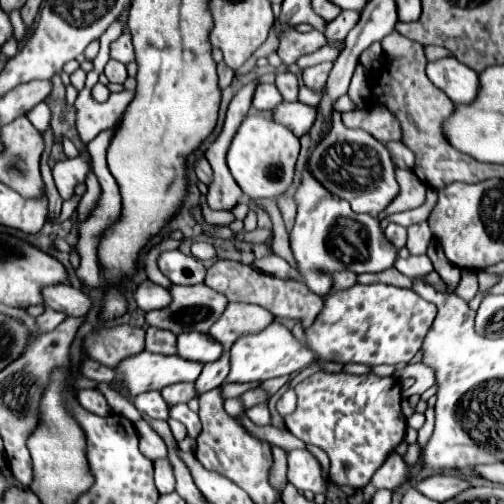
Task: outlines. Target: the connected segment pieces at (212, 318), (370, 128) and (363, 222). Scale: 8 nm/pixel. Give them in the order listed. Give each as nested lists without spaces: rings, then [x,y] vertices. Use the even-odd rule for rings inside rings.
[[[204,283],[200,285],[188,285],[188,287],[182,287],[182,285],[174,285],[170,289],[174,301],[160,309],[160,311],[150,311],[146,315],[146,321],[148,325],[154,325],[158,329],[168,329],[172,331],[174,335],[178,335],[180,331],[200,331],[200,333],[208,333],[208,329],[212,327],[212,323],[216,323],[216,319],[224,313],[224,307],[228,305],[228,299],[224,295],[220,295],[218,291],[214,289],[208,289]]]
[[[370,105],[370,107],[364,107],[360,111],[342,113],[342,123],[346,127],[364,129],[384,143],[390,139],[394,139],[394,141],[402,139],[398,119],[390,111],[386,111],[382,105]]]
[[[308,167],[302,173],[302,183],[294,195],[296,201],[296,225],[290,235],[290,245],[298,261],[298,271],[306,285],[318,293],[326,295],[332,289],[332,273],[348,269],[352,273],[378,273],[394,265],[398,251],[382,235],[380,221],[370,215],[358,215],[350,205],[328,193],[326,187],[312,179]]]

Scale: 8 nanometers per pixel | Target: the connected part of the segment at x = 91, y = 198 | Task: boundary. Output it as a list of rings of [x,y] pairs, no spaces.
[[[90,171],[88,177],[86,177],[86,193],[80,197],[80,203],[76,207],[78,211],[78,219],[86,219],[86,215],[92,211],[92,207],[96,205],[98,201],[98,195],[100,195],[100,185],[98,185],[98,179],[96,175]]]

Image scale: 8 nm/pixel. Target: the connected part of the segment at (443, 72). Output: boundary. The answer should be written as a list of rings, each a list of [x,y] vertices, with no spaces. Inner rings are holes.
[[[442,57],[430,61],[426,67],[428,79],[442,89],[452,103],[470,103],[478,93],[478,73],[468,65],[460,63],[456,57]]]

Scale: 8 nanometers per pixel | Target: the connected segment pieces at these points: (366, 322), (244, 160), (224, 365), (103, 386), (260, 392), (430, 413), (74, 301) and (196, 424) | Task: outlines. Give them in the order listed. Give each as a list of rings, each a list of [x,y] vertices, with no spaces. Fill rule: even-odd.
[[[384,283],[374,285],[352,285],[346,291],[334,291],[328,299],[316,321],[310,329],[306,329],[306,345],[324,361],[334,363],[364,363],[368,367],[388,363],[408,363],[422,347],[424,335],[432,327],[432,321],[436,317],[436,307],[416,295],[410,289],[400,289]]]
[[[248,115],[232,139],[226,161],[236,183],[248,197],[272,199],[282,195],[292,185],[298,151],[300,151],[298,137],[292,135],[288,127],[274,123],[270,117]]]
[[[224,351],[222,359],[216,359],[212,363],[206,363],[204,365],[204,371],[200,373],[200,377],[196,379],[196,389],[198,393],[204,393],[204,391],[210,391],[214,387],[220,387],[224,381],[226,381],[226,375],[228,375],[228,351]]]
[[[99,383],[97,390],[106,397],[106,400],[108,401],[113,413],[124,415],[124,417],[133,423],[136,423],[141,419],[141,413],[127,399],[122,397],[107,383]]]
[[[258,387],[258,389],[250,389],[250,391],[246,391],[246,393],[244,393],[240,399],[244,401],[246,409],[250,409],[250,407],[254,407],[254,405],[266,403],[266,401],[270,399],[270,395],[268,395],[268,393],[266,393],[262,387]]]
[[[428,407],[426,409],[426,423],[424,423],[424,427],[418,431],[418,445],[420,445],[420,449],[424,451],[424,443],[430,439],[430,435],[432,435],[432,429],[434,429],[434,407]]]
[[[56,283],[56,287],[44,287],[44,307],[50,307],[54,311],[60,311],[72,317],[82,317],[88,313],[92,305],[94,303],[84,291],[68,283]]]
[[[178,404],[169,409],[169,417],[172,419],[177,419],[186,429],[188,429],[188,435],[192,437],[192,439],[196,439],[198,437],[198,433],[200,433],[200,419],[198,419],[198,415],[196,413],[192,413],[190,409],[188,409],[187,404]]]

